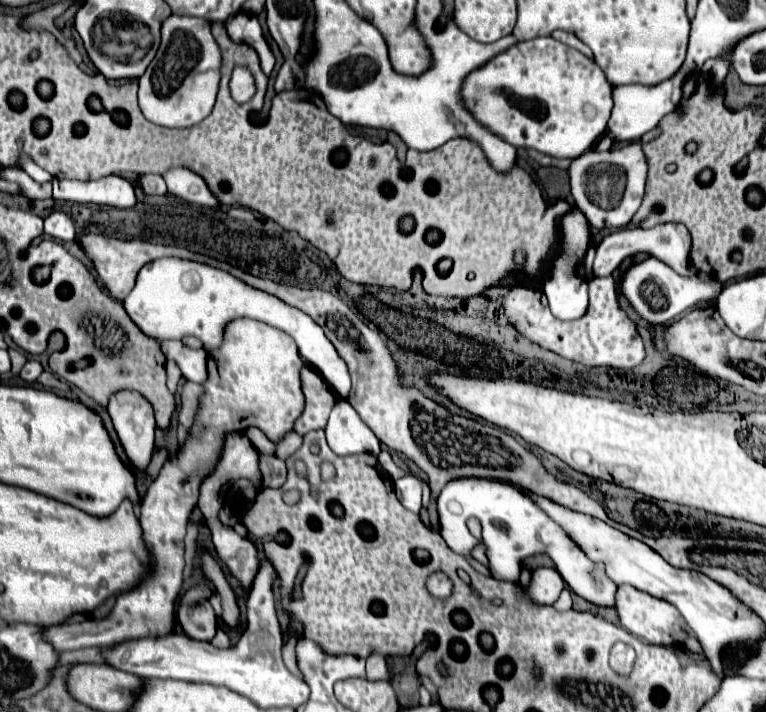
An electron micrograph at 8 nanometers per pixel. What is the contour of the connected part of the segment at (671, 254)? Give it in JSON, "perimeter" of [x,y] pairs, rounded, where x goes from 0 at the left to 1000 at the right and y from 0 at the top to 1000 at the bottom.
{"perimeter":[[[873,312],[873,315],[860,315],[855,320],[839,323],[839,320],[816,320],[792,329],[782,346],[777,348],[777,368],[774,368],[774,382],[777,388],[792,388],[798,385],[819,360],[845,354],[850,360],[858,360],[863,368],[873,371],[879,379],[884,379],[889,388],[905,388],[907,379],[899,368],[899,351],[902,351],[902,329],[894,315],[886,312]]]}

